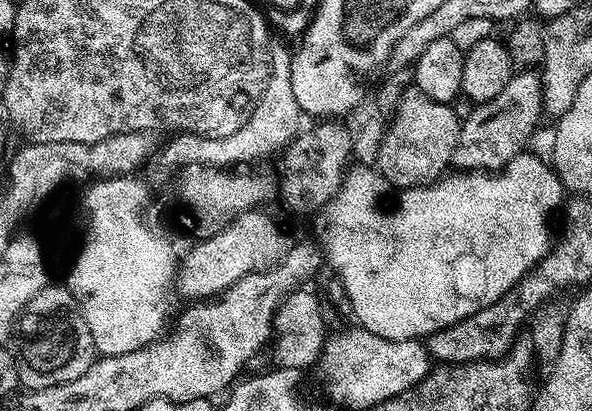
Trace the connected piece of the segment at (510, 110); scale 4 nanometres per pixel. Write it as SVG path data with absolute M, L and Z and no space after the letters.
M519 70L509 78L505 90L484 104L474 105L472 113L461 121L459 137L451 155L451 164L465 172L494 172L520 155L527 139L535 132L543 111L543 81L535 70Z

